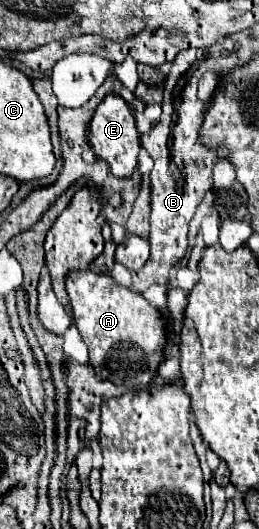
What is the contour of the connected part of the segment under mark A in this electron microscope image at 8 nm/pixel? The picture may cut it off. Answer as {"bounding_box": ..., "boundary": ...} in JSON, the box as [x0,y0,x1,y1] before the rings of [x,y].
{"bounding_box":[66,270,166,388],"boundary":[[[74,270],[66,276],[66,292],[70,296],[70,306],[74,314],[74,324],[88,346],[90,364],[94,366],[96,374],[104,380],[114,382],[116,386],[126,384],[128,388],[144,388],[156,376],[160,362],[164,360],[164,346],[166,346],[166,320],[162,318],[160,310],[148,304],[142,294],[132,292],[130,288],[118,284],[110,274],[94,272],[94,270]]]}

